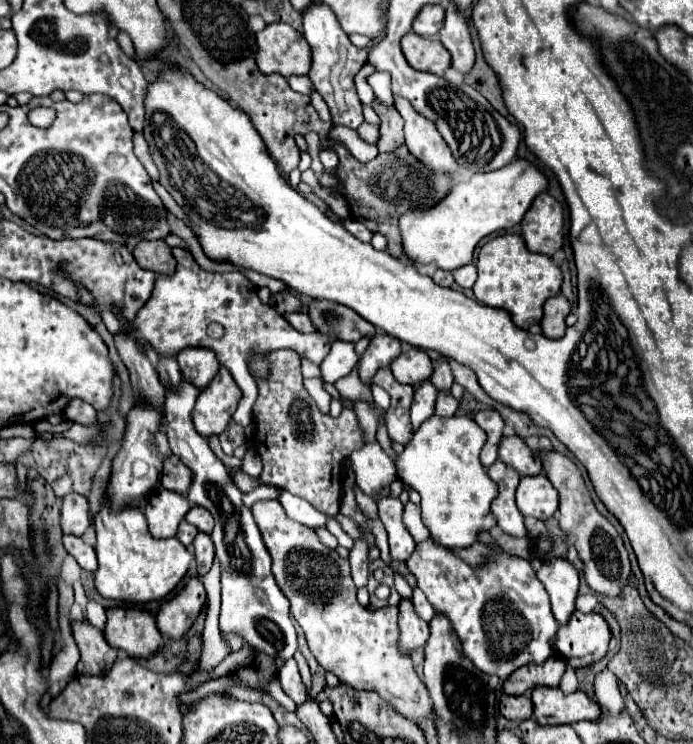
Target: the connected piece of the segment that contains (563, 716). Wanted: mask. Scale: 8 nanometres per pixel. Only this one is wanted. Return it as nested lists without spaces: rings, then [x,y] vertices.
[[[540,685],[532,689],[532,703],[534,703],[534,719],[540,725],[576,723],[582,719],[598,721],[602,715],[600,705],[580,689],[566,695],[560,687]]]

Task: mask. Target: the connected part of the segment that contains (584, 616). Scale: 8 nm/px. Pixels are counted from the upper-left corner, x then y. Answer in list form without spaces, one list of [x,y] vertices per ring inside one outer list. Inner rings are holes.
[[[574,611],[568,625],[558,629],[554,647],[562,657],[566,657],[568,665],[578,669],[600,661],[608,651],[610,639],[610,627],[600,613]]]

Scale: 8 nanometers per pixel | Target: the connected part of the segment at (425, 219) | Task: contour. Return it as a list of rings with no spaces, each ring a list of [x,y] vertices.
[[[516,159],[516,161],[508,163],[504,169],[498,169],[492,173],[476,173],[468,181],[456,183],[452,187],[452,191],[448,193],[448,197],[444,201],[440,201],[440,205],[426,209],[426,211],[408,211],[400,217],[404,253],[406,253],[406,257],[410,257],[418,263],[430,263],[444,271],[454,271],[462,265],[468,265],[472,261],[474,249],[480,239],[484,239],[486,235],[490,235],[494,231],[516,227],[522,221],[528,207],[532,205],[534,197],[544,191],[548,191],[546,175],[526,159]]]

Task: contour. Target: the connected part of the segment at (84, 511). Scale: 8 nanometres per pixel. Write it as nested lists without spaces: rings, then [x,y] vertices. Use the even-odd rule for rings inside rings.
[[[68,493],[62,497],[60,507],[60,525],[66,535],[82,535],[90,525],[88,501],[78,493]]]

